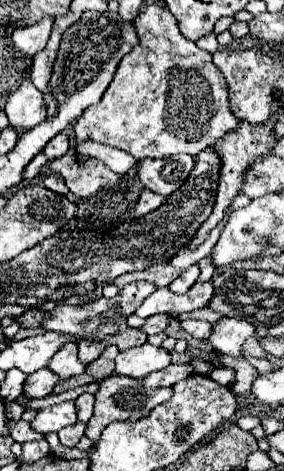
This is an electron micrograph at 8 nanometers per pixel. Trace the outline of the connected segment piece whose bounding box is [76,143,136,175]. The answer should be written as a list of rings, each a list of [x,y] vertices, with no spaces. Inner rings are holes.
[[[82,143],[80,147],[76,147],[78,153],[84,153],[84,155],[90,155],[90,157],[96,157],[100,159],[102,163],[106,163],[114,173],[118,175],[126,175],[132,165],[136,165],[136,159],[126,155],[124,151],[120,149],[112,149],[112,147],[106,147],[106,145],[98,145],[98,143]]]

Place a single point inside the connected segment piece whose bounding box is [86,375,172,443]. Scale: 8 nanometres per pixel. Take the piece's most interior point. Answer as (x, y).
(119, 398)

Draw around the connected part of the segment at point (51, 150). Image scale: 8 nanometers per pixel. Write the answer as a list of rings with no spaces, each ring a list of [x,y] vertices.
[[[60,133],[56,135],[56,139],[48,141],[48,147],[44,147],[42,153],[52,161],[52,159],[58,159],[60,155],[66,155],[68,149],[70,149],[70,139],[66,133]]]

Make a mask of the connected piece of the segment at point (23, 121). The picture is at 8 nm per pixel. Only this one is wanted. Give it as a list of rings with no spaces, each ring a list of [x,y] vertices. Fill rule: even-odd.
[[[24,79],[20,89],[8,97],[4,111],[10,125],[20,131],[28,131],[48,117],[44,95],[32,85],[30,79]]]

